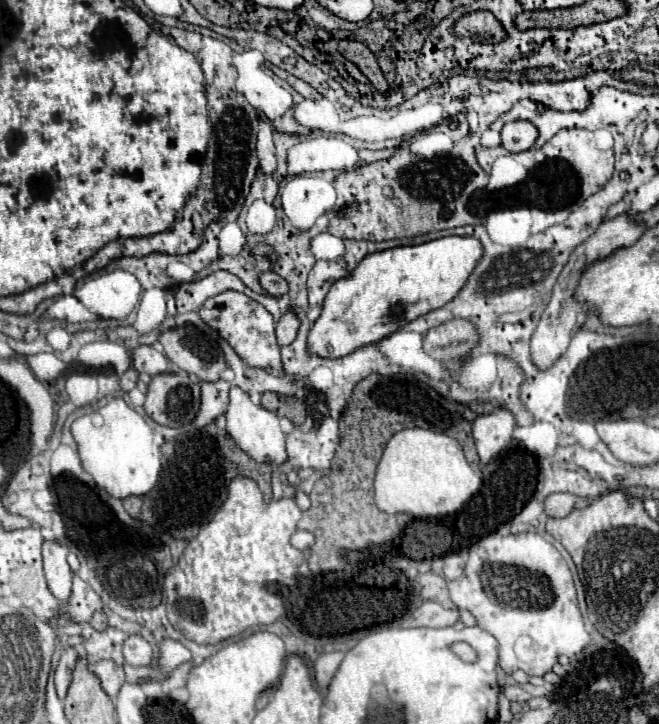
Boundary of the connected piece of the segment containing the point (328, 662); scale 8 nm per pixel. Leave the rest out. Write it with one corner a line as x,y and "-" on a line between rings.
330,652
330,654
322,654
314,660
312,670
314,670
314,680
318,684
318,688
326,688
328,682
332,680
334,672
338,670
340,662
344,658
344,652

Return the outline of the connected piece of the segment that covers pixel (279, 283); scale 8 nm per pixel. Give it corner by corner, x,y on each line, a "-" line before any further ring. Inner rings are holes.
264,272
260,276
260,286
270,296
284,296
288,292
288,282
284,278
280,278
276,272

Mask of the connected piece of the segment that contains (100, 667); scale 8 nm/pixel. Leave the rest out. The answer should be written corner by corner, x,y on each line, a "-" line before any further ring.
102,660
102,662
98,662
98,664
92,666
92,672
100,680
102,690
110,698
116,698
118,692
120,692
120,686
124,684
124,670
122,670
122,666
114,664
112,660

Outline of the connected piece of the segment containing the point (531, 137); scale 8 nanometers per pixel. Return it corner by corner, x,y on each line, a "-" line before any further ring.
522,120
508,122
502,128
502,146
508,152
530,150
534,146
536,138
538,138
538,130
530,122
522,122

